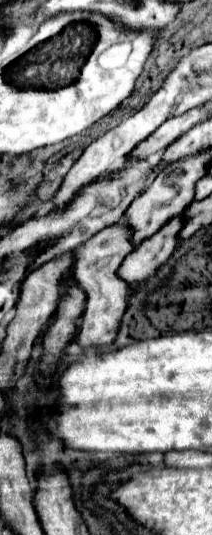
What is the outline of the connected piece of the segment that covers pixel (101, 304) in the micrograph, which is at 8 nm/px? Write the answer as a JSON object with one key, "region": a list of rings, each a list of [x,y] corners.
{"region":[[[122,223],[102,229],[94,239],[88,239],[82,247],[78,247],[72,255],[78,255],[78,263],[74,269],[74,279],[86,291],[86,311],[82,315],[82,325],[78,333],[78,345],[86,351],[90,347],[108,347],[116,341],[120,333],[120,323],[126,311],[126,283],[118,279],[116,269],[124,261],[124,257],[132,251],[130,243],[130,229]]]}

